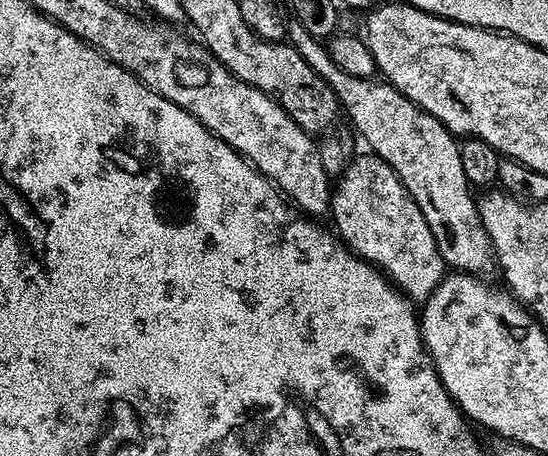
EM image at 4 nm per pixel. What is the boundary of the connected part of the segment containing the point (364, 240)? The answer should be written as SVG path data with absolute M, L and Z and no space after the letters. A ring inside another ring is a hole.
M372 152L364 153L358 153L341 177L336 179L335 193L331 198L331 219L333 218L334 222L332 225L341 241L354 254L377 267L406 298L417 304L424 303L445 277L445 261L439 248L435 248L435 236L431 236L431 228L427 228L427 220L423 220L423 212L419 212L419 204L415 204L403 180L399 180L397 173L382 158Z

